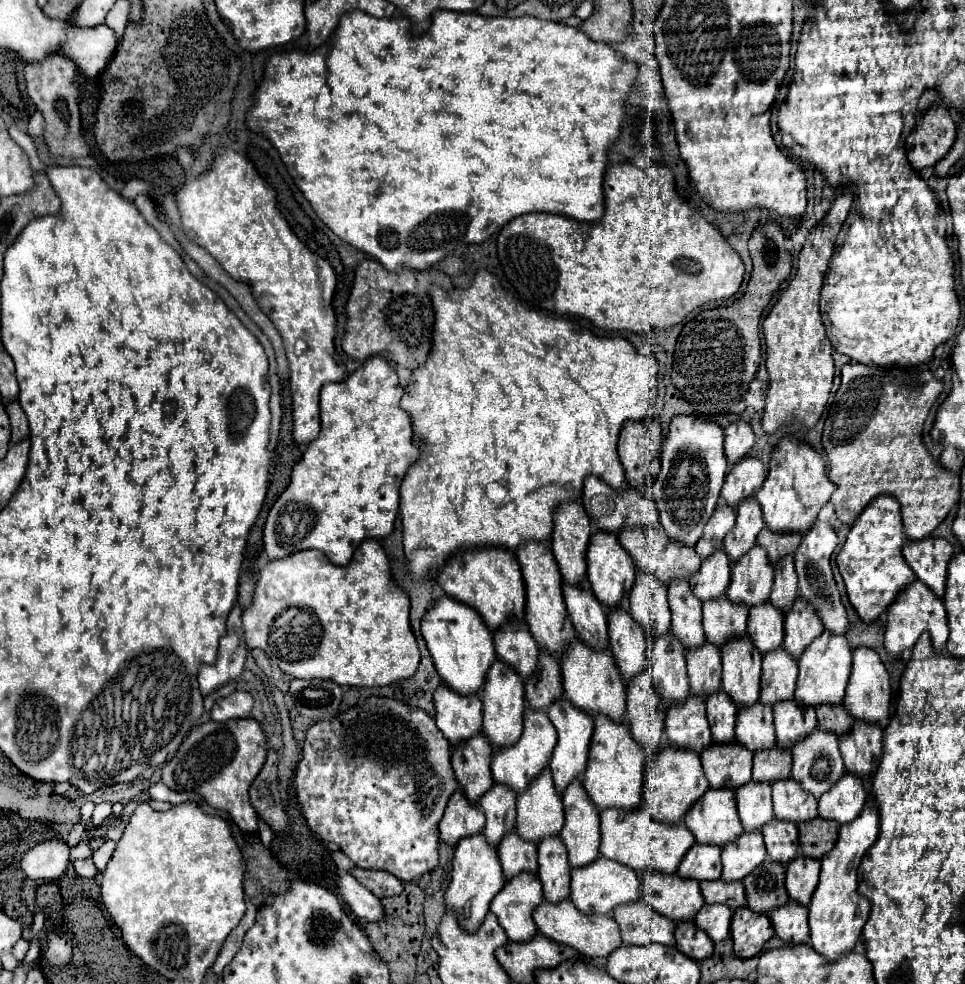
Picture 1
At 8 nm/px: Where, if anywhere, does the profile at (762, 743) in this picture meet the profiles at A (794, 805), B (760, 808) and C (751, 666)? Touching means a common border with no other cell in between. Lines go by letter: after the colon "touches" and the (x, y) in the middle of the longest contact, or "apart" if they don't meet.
A: apart
B: apart
C: touches (748, 707)

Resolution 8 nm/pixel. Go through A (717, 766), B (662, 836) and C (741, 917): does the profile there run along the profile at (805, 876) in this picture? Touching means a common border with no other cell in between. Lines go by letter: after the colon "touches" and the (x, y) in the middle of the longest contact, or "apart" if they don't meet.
A: apart
B: apart
C: apart

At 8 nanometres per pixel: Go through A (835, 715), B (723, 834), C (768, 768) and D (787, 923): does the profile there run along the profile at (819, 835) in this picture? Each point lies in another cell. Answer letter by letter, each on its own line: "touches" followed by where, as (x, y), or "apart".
A: apart
B: apart
C: apart
D: apart

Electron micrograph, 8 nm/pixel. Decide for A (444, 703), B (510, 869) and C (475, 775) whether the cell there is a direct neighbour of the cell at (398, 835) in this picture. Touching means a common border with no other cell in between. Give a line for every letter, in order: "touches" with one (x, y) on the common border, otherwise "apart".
A: touches (441, 731)
B: apart
C: touches (452, 769)

